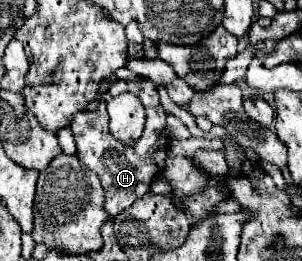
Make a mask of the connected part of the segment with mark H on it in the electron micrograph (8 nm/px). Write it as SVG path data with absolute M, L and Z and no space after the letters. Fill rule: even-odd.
M141 77L141 79L133 79L133 81L113 81L109 85L109 89L101 95L99 99L99 107L95 111L81 111L73 117L71 123L71 131L77 143L77 155L79 159L99 175L101 185L105 189L105 209L111 217L119 215L121 211L125 211L131 203L135 203L135 199L141 199L147 191L151 181L165 169L165 157L167 157L167 141L171 141L167 137L167 113L161 107L159 101L159 93L157 87L151 79ZM131 91L133 95L137 95L145 107L145 129L143 135L139 137L139 141L135 141L131 147L123 147L123 143L115 141L111 131L109 131L109 123L107 123L107 101L119 93L127 93Z

